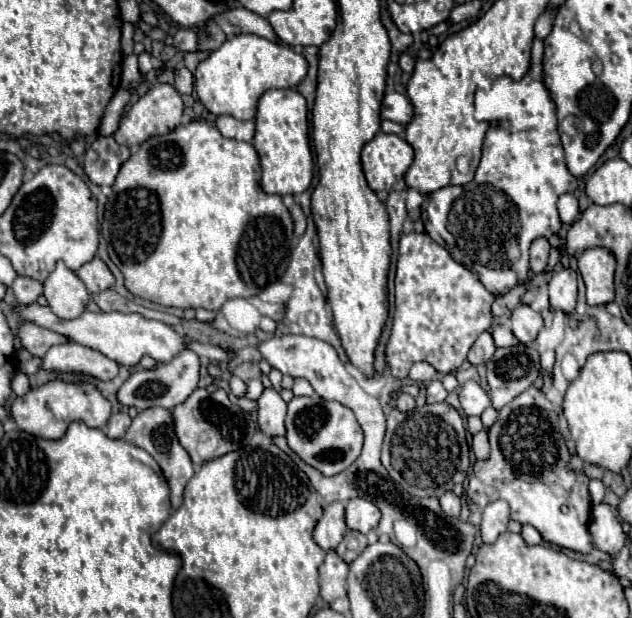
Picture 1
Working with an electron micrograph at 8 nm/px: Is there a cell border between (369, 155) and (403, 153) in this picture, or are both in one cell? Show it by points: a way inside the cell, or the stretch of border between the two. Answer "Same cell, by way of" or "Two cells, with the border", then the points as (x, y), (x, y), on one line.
Same cell, by way of (376, 151), (382, 149), (387, 157), (400, 159)

